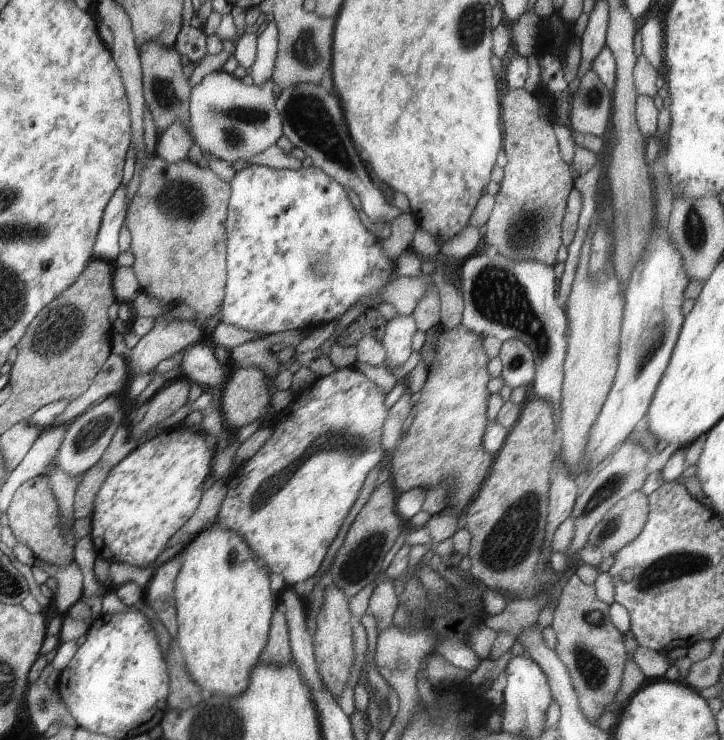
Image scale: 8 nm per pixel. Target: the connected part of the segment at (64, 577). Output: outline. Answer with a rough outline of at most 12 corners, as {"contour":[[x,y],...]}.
{"contour":[[38,557],[58,581],[56,606],[62,616],[85,596],[86,568],[48,564]]}

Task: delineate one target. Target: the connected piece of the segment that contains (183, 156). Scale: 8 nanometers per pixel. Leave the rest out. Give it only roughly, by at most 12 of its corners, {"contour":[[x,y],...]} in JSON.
{"contour":[[182,122],[158,137],[156,155],[171,163],[188,159],[194,144]]}

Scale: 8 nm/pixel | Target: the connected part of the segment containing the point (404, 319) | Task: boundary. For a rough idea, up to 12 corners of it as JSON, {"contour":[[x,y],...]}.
{"contour":[[412,315],[387,321],[382,342],[389,370],[413,352],[417,326]]}

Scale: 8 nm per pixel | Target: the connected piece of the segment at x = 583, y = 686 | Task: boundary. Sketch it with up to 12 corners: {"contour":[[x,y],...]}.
{"contour":[[576,573],[559,594],[553,649],[592,723],[626,662],[610,605]]}

